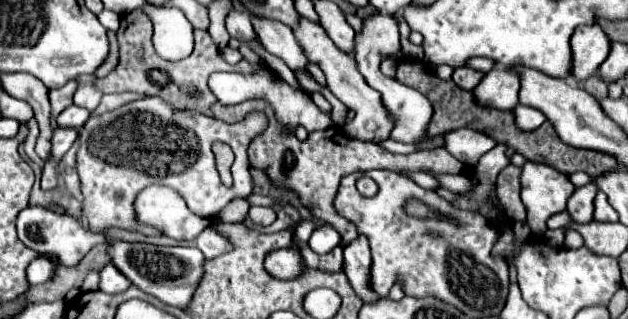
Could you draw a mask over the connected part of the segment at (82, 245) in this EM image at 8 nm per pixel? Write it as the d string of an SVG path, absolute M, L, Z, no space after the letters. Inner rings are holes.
M28 206L18 216L18 238L32 250L56 254L58 264L66 264L66 266L78 264L92 246L106 242L104 234L94 234L90 230L84 232L84 228L80 226L80 222L74 216L58 214L58 212L52 212L48 208L42 208L42 206Z

